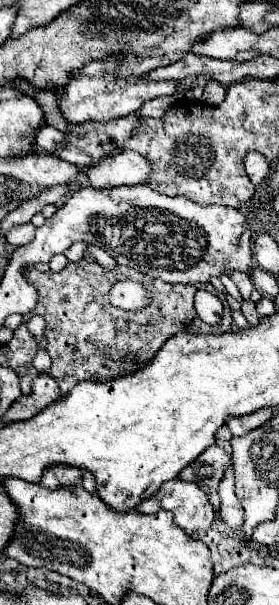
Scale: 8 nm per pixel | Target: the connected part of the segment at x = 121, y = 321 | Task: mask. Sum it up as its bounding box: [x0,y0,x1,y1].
[23,260,231,396]

